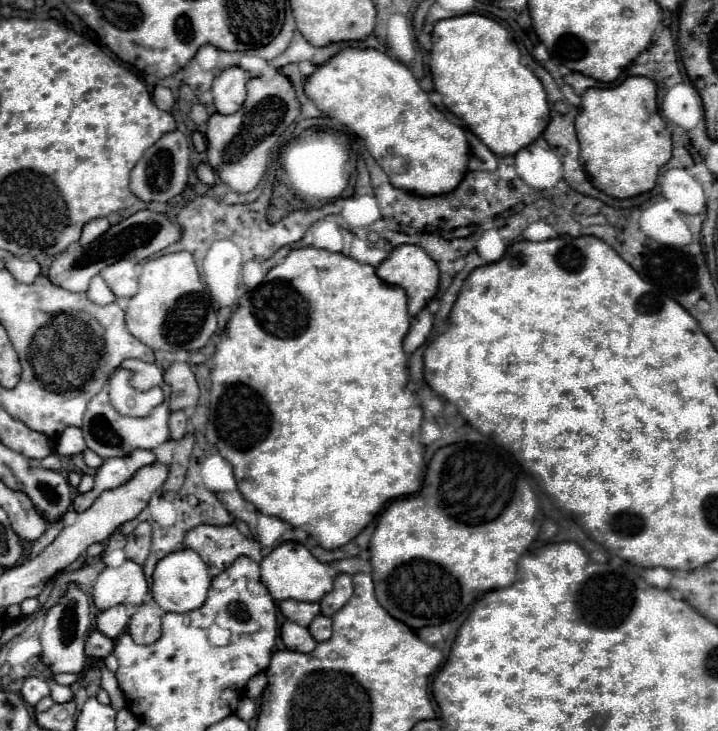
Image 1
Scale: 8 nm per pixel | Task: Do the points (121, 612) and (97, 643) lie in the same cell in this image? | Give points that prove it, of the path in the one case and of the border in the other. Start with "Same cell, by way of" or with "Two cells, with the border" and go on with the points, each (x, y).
Two cells, with the border (94, 628), (96, 630), (101, 631), (101, 633), (107, 635), (107, 637), (111, 637), (111, 639), (116, 640)

